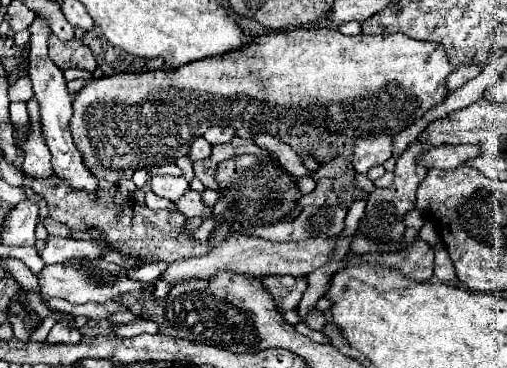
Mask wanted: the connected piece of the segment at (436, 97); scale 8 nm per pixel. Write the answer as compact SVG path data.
M323 27L323 29L295 29L295 31L289 31L289 33L269 33L269 35L255 37L247 47L229 51L227 55L217 55L217 57L207 57L207 59L201 59L201 61L193 61L193 63L187 63L187 65L177 67L173 71L159 69L159 71L145 71L145 73L117 73L117 75L111 75L111 77L91 79L81 91L75 93L75 99L73 99L73 117L69 121L69 131L71 131L71 137L73 137L79 153L83 155L85 167L93 173L93 177L105 179L109 183L119 183L121 179L131 179L131 175L137 169L153 167L153 165L157 165L165 157L187 155L189 149L191 149L193 139L197 135L203 135L213 125L225 125L225 127L235 127L235 129L247 127L253 133L275 135L281 141L285 141L287 145L291 145L299 155L305 155L305 157L313 157L311 155L311 149L315 147L317 137L319 137L319 139L325 139L327 143L331 143L335 147L335 157L341 157L341 159L347 161L347 173L343 173L341 177L333 179L333 187L331 187L331 193L329 193L327 201L329 203L335 203L335 205L341 205L341 207L349 207L351 201L355 201L353 197L361 197L363 195L363 191L353 183L353 171L351 171L351 165L349 165L351 159L353 159L353 143L359 137L369 137L369 135L383 135L385 133L389 137L395 137L405 127L409 127L415 119L423 117L425 111L429 111L431 107L435 107L437 103L441 103L443 97L447 95L447 91L445 91L445 79L447 79L447 75L451 71L453 71L453 67L447 61L445 51L439 45L429 43L429 41L417 41L417 39L411 39L411 37L403 35L403 33L383 35L383 37L381 35L363 35L363 33L359 33L355 37L347 37L341 31L329 29L329 27Z

